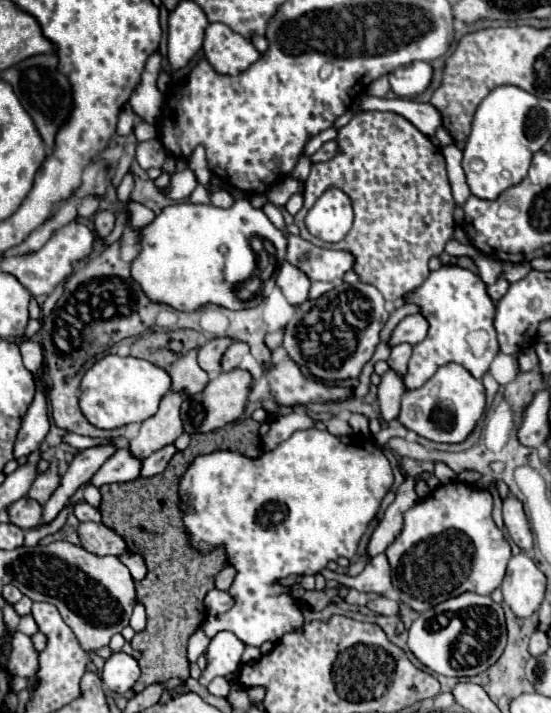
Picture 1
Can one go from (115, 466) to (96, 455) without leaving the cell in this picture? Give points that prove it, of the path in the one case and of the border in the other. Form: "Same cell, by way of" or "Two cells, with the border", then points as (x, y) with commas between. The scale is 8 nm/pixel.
Two cells, with the border (88, 484), (93, 474), (118, 449)

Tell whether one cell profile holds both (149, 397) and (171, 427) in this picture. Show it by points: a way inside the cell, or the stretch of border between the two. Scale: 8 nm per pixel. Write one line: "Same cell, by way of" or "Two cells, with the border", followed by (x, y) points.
Two cells, with the border (138, 425), (153, 416), (153, 414), (156, 414), (163, 396), (170, 391)

